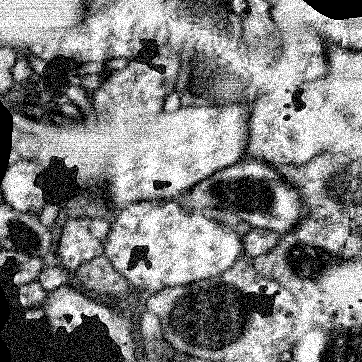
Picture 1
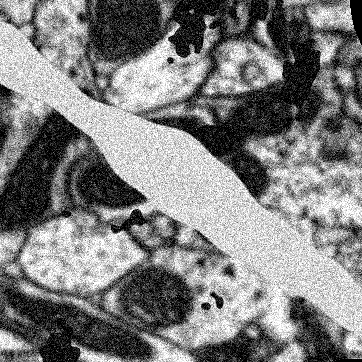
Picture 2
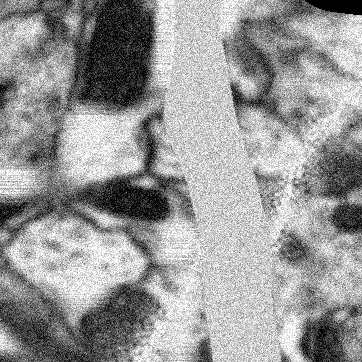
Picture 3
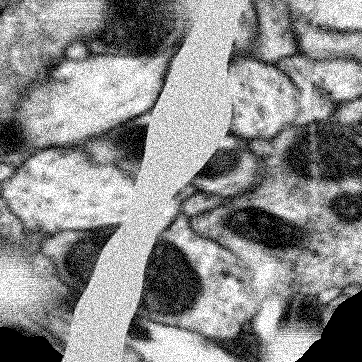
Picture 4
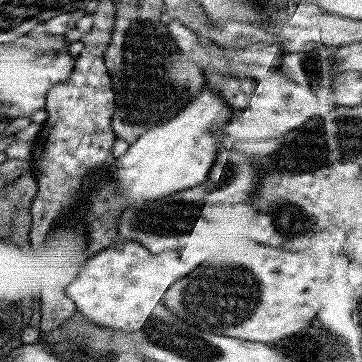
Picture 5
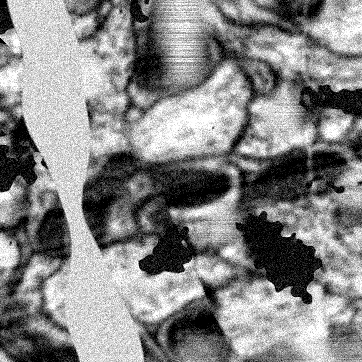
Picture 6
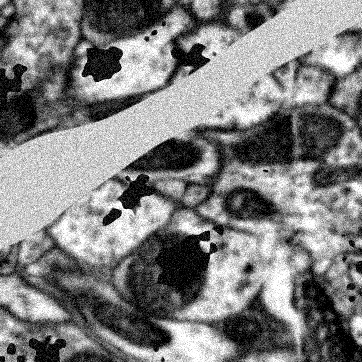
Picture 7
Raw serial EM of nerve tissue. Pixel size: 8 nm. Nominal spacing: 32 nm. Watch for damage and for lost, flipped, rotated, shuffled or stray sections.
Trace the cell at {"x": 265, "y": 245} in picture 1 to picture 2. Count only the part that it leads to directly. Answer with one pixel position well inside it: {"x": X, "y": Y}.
{"x": 165, "y": 223}

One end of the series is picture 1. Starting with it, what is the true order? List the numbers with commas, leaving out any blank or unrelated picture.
1, 4, 3, 7, 5, 6, 2

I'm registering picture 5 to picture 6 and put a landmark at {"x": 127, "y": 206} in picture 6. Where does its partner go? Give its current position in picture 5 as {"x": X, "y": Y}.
{"x": 108, "y": 215}

